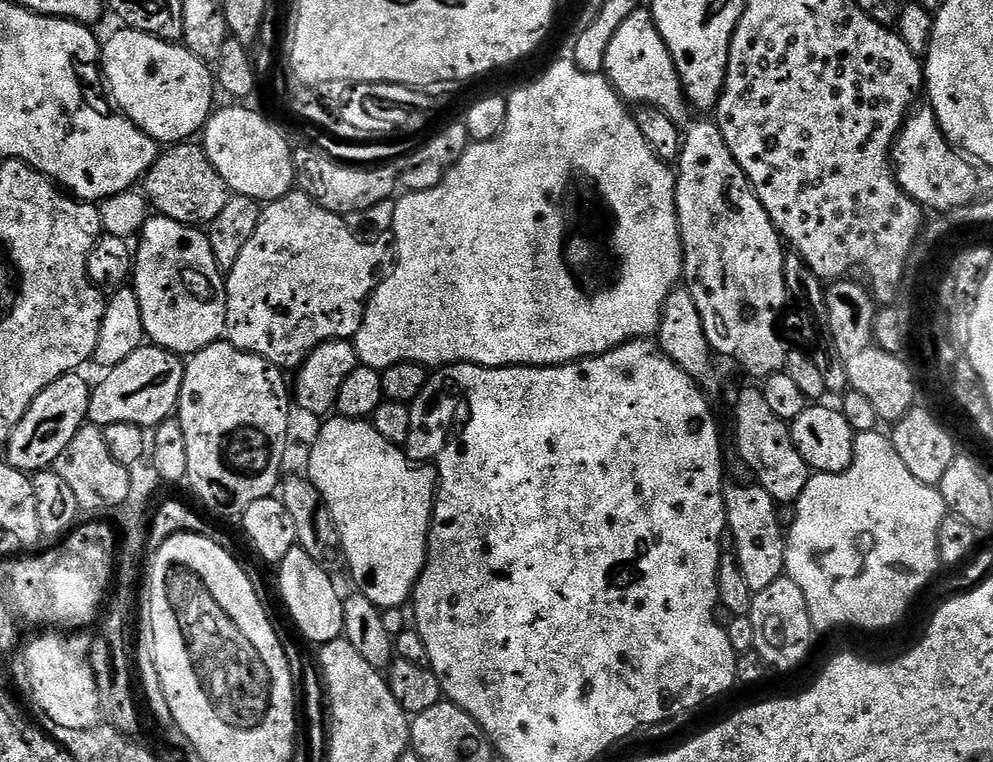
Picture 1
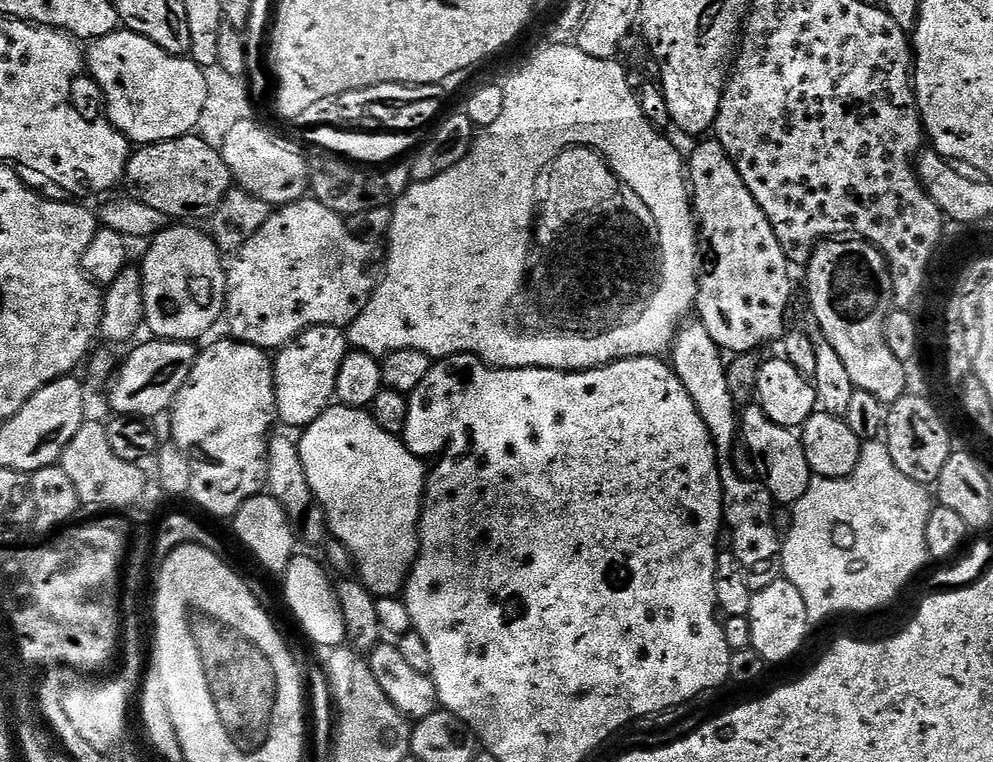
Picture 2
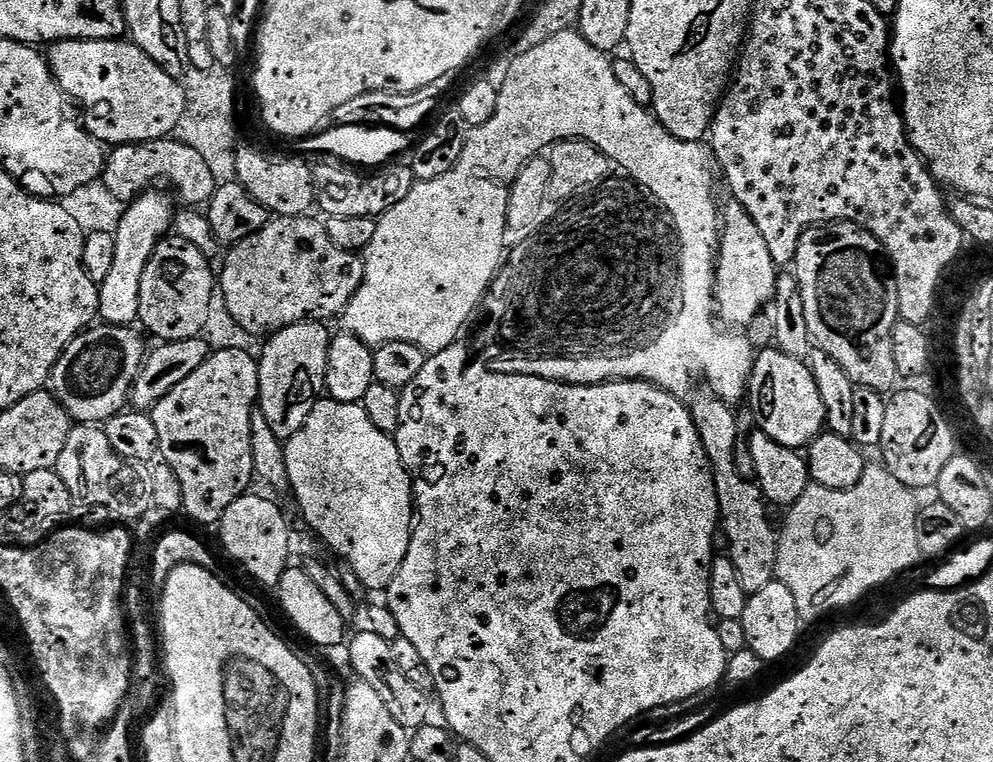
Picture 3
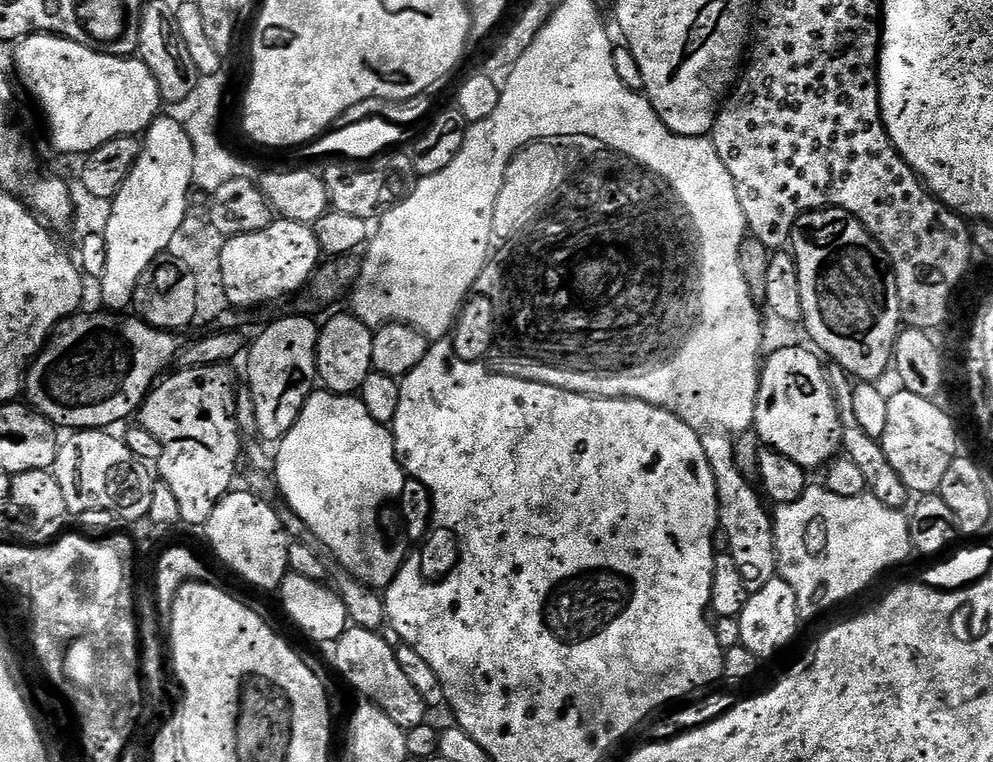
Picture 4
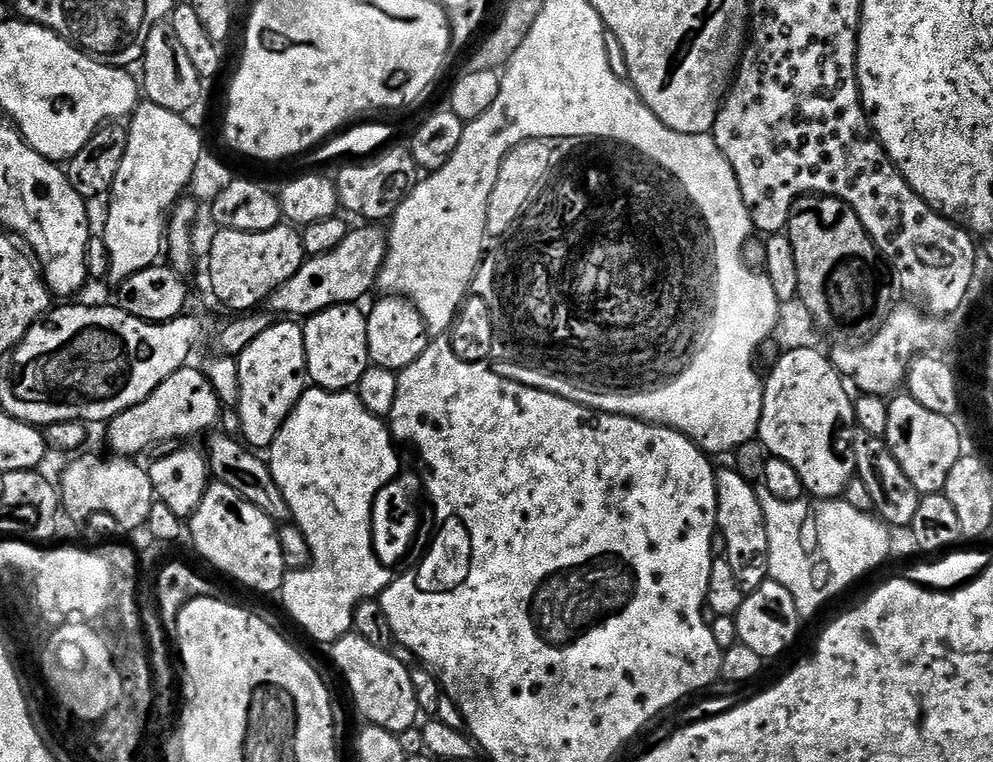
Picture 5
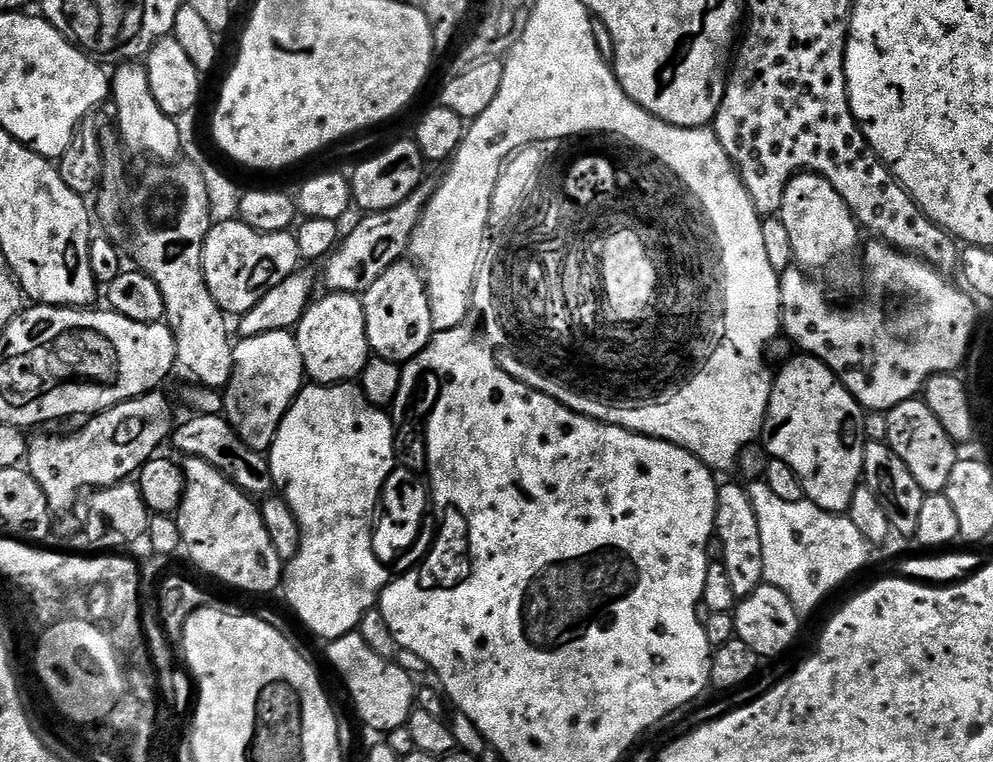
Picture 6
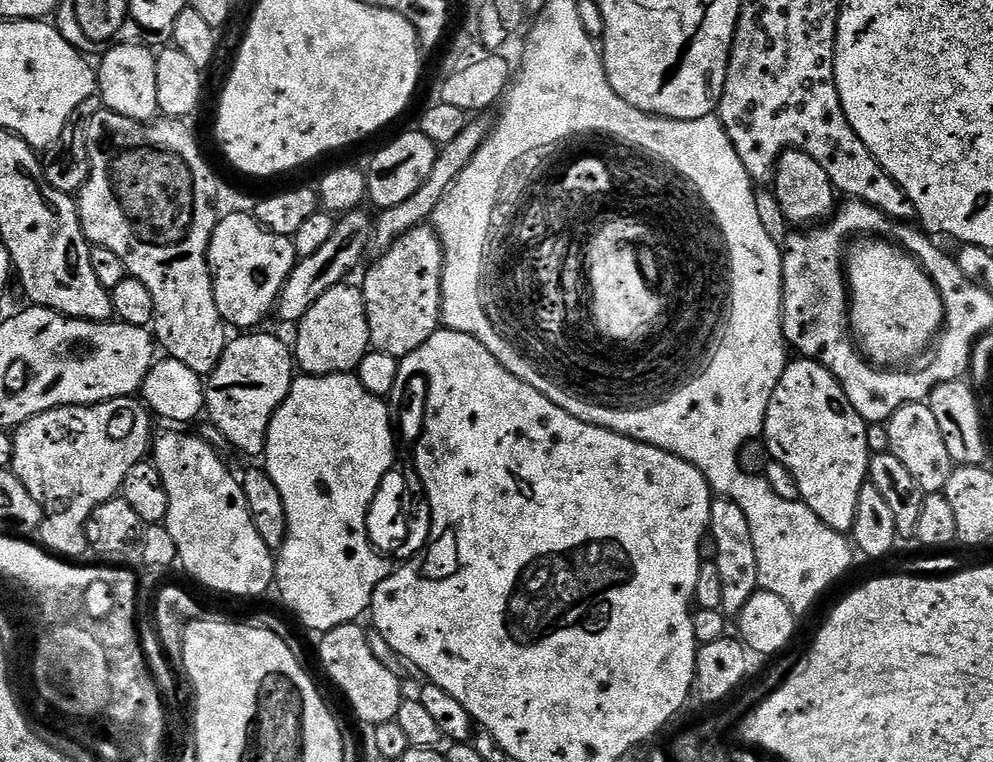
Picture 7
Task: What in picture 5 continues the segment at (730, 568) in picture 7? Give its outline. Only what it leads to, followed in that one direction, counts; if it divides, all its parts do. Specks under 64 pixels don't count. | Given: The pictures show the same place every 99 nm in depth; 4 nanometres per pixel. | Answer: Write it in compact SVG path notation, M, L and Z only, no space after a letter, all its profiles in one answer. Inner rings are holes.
M728 466L728 469L716 473L716 526L719 539L724 539L723 555L730 562L735 576L738 578L738 586L742 586L745 594L758 590L762 582L769 579L768 575L768 551L770 542L766 534L766 518L762 514L762 502L758 502L756 493L757 485L746 482L742 474L738 474L735 467Z

